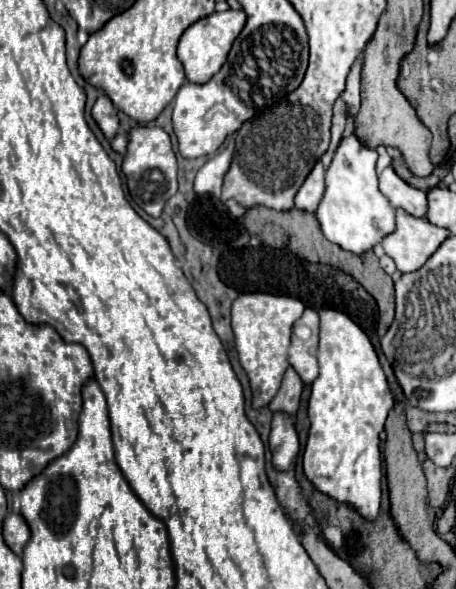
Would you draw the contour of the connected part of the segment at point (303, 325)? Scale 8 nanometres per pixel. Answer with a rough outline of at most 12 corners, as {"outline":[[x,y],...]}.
{"outline":[[318,314],[292,328],[288,360],[304,384],[318,374]]}

